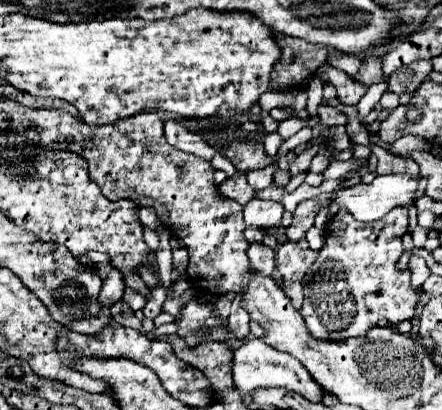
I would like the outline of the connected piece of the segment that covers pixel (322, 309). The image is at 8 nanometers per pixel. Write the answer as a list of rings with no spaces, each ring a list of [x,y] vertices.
[[[340,209],[326,223],[322,231],[324,231],[324,245],[318,251],[316,261],[306,269],[306,275],[302,277],[304,305],[300,313],[312,337],[338,341],[344,337],[360,337],[360,333],[366,333],[372,325],[378,323],[380,317],[388,317],[392,325],[398,325],[406,319],[408,321],[414,319],[420,287],[412,287],[410,269],[402,271],[396,267],[404,251],[402,237],[408,231],[408,209],[392,209],[388,217],[382,217],[380,221],[372,221],[372,223],[356,221],[346,209]]]

